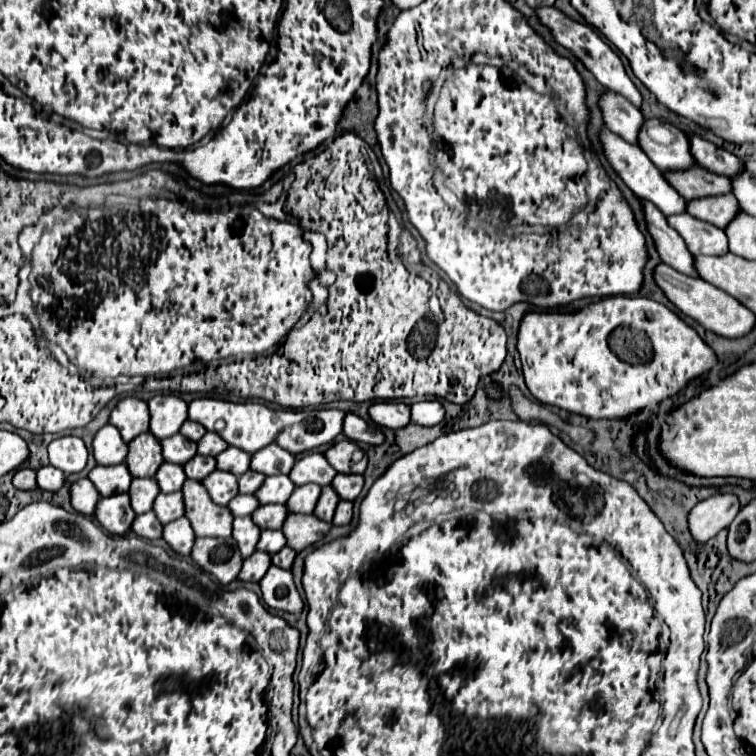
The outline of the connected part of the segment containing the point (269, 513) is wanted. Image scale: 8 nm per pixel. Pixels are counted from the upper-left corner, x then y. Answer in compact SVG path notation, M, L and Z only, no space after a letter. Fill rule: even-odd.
M267 504L267 506L259 506L257 512L253 512L253 520L255 524L259 524L259 528L273 528L279 530L287 518L289 510L283 504Z

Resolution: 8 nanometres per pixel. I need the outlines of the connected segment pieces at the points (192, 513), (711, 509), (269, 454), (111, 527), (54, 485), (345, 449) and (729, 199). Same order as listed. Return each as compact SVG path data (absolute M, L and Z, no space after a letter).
M187 480L183 488L185 516L189 518L195 536L215 536L207 532L221 532L217 538L229 538L233 532L233 514L227 506L217 506L207 488L197 480Z
M713 494L689 512L689 530L697 542L707 542L719 530L727 528L737 516L741 504L735 494Z
M269 444L253 454L251 470L267 476L275 476L275 474L289 474L293 464L295 464L295 456L291 452L283 450L277 444Z
M115 494L109 498L101 498L101 504L95 510L95 518L99 520L99 524L117 536L123 536L131 530L133 518L137 514L131 508L129 502L129 494Z
M43 466L37 472L37 478L39 478L39 488L47 492L57 492L65 484L65 474L53 466Z
M351 440L333 444L325 452L325 458L329 458L329 464L335 466L337 472L343 472L343 474L363 474L367 468L365 452Z
M723 194L723 196L715 196L715 198L699 198L689 202L689 214L709 222L717 228L727 228L737 214L741 212L741 206L737 202L737 198L733 194Z

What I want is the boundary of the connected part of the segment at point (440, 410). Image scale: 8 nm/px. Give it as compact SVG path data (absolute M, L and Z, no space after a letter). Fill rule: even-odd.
M423 400L411 404L411 420L421 426L435 426L443 422L445 408L439 400Z

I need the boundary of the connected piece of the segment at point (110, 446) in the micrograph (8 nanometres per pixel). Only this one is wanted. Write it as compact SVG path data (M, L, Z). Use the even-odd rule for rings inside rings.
M111 424L103 426L93 440L93 456L97 464L101 466L113 466L113 464L123 464L127 458L129 446L123 442L119 430Z

